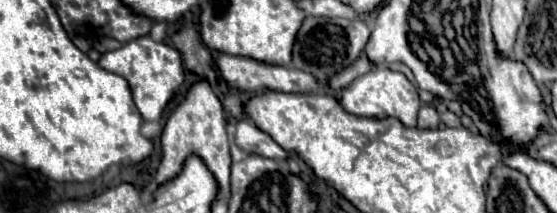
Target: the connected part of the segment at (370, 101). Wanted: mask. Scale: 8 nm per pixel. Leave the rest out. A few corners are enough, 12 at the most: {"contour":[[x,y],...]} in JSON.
{"contour":[[389,68],[359,76],[341,106],[417,126],[417,88]]}

